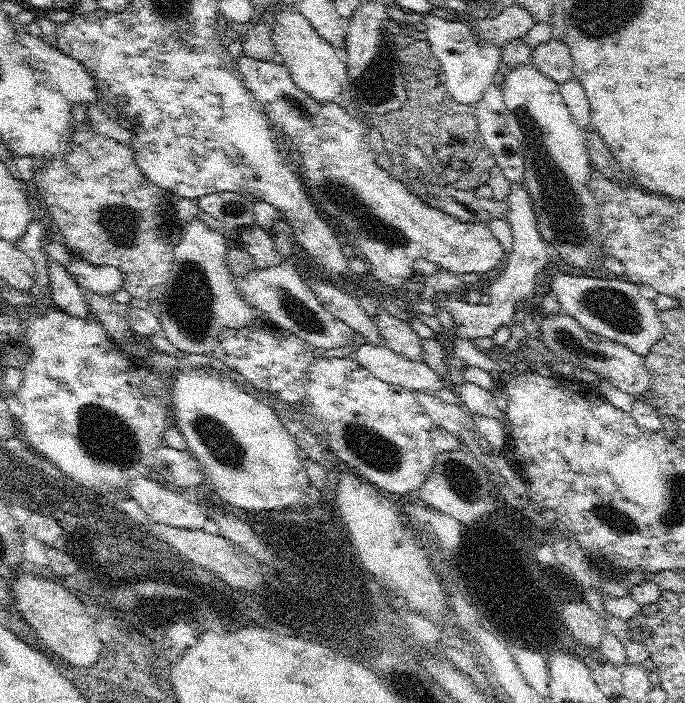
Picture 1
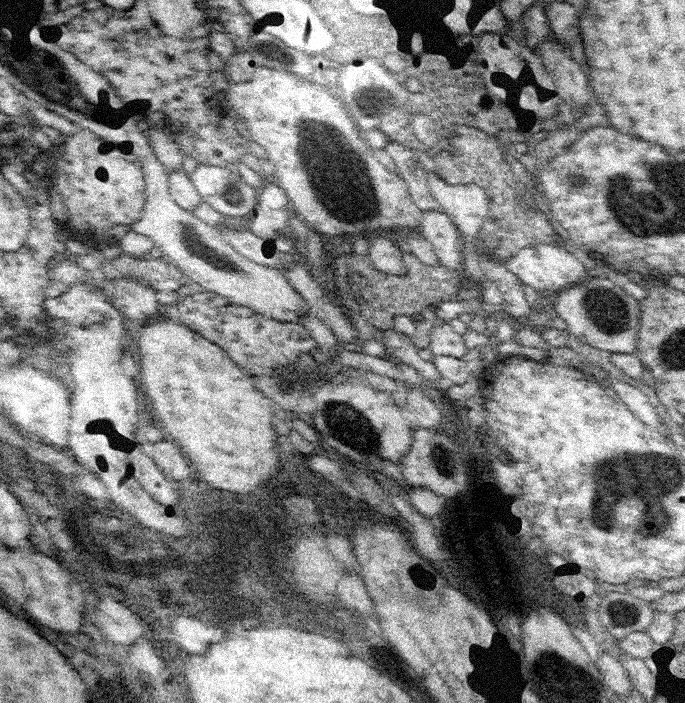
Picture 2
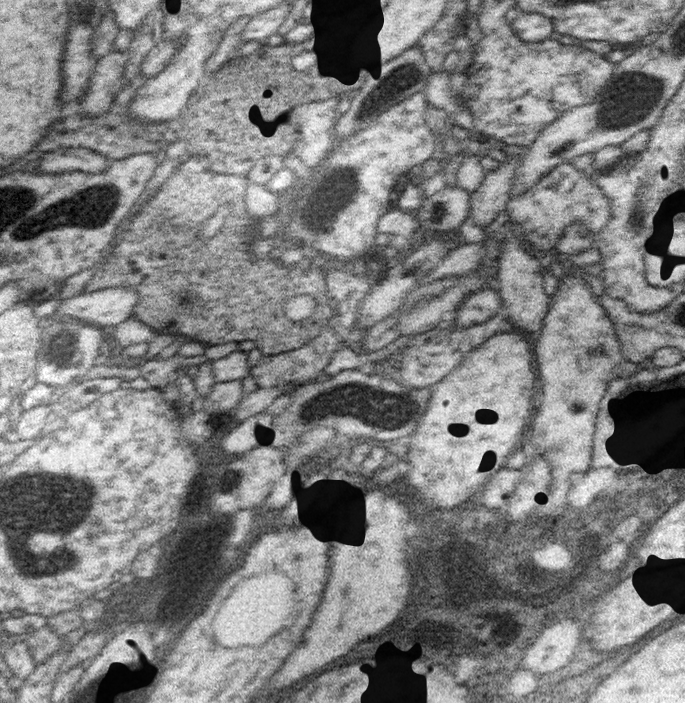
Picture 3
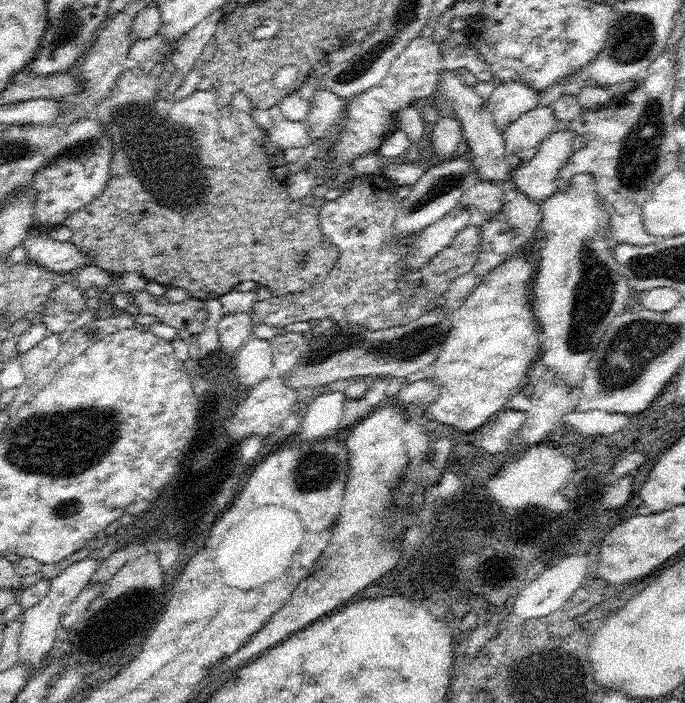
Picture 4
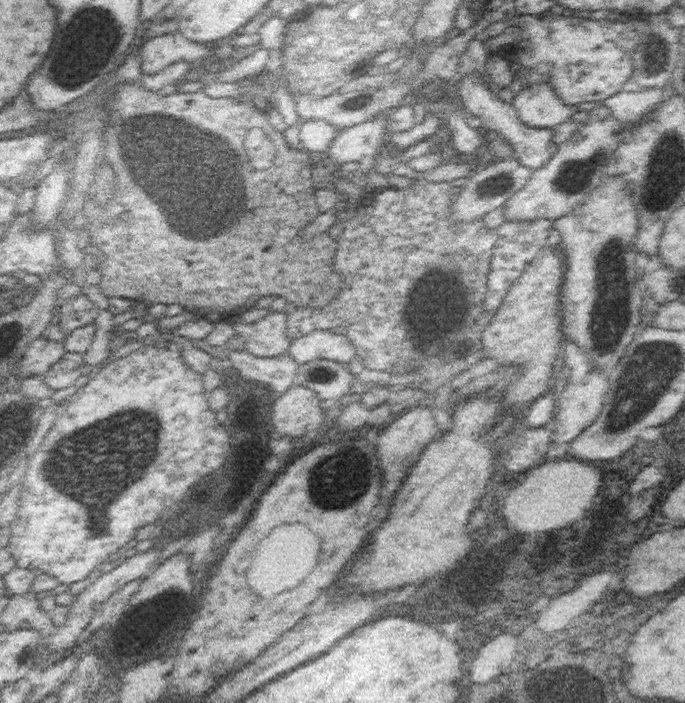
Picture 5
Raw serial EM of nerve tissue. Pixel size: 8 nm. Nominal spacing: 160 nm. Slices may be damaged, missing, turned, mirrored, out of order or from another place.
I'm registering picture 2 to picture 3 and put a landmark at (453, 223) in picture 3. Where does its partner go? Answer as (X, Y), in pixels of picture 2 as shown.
(212, 191)

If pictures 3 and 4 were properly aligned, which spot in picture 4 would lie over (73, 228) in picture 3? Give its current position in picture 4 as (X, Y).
(72, 173)

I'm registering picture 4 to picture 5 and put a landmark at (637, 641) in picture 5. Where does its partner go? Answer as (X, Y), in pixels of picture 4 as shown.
(617, 619)

